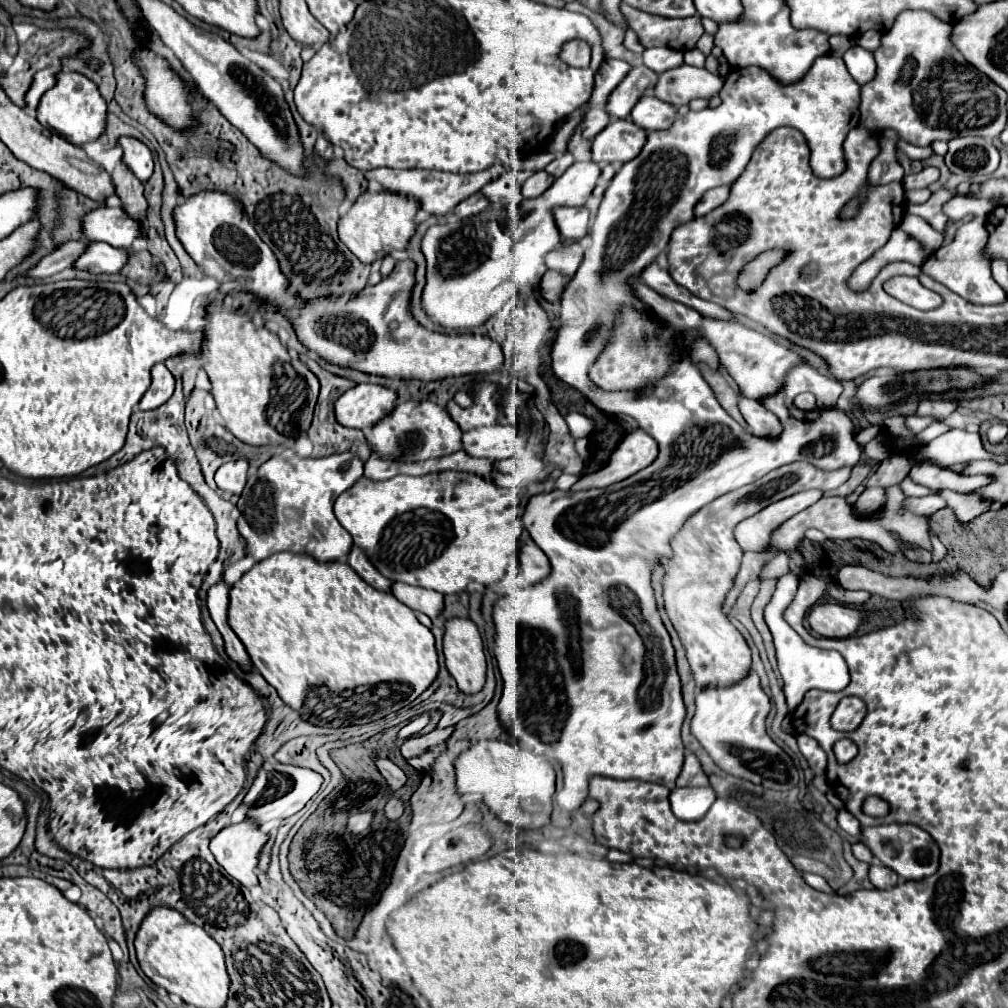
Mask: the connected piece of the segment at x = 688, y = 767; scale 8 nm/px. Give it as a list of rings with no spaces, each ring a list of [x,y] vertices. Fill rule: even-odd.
[[[685,753],[685,765],[681,775],[677,777],[677,787],[707,787],[709,779],[701,769],[701,763],[695,755]]]

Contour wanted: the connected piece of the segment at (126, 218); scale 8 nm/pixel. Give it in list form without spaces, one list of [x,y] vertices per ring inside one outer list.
[[[105,205],[83,217],[83,235],[89,241],[105,241],[115,247],[129,249],[133,239],[143,235],[143,223],[125,213],[121,205]]]

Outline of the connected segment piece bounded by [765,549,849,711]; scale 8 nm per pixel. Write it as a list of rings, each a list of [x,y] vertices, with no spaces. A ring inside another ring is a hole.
[[[791,549],[787,555],[789,555],[789,573],[785,573],[781,579],[777,579],[777,589],[775,589],[769,605],[765,607],[765,621],[767,621],[767,625],[771,629],[771,635],[773,635],[773,641],[775,641],[779,673],[781,673],[783,683],[785,683],[783,691],[785,691],[785,697],[787,697],[787,705],[789,705],[789,711],[795,711],[795,707],[801,703],[803,695],[809,689],[841,691],[843,687],[847,687],[849,685],[849,671],[847,671],[847,663],[843,661],[843,657],[837,651],[815,649],[815,647],[803,643],[803,639],[783,619],[785,609],[789,607],[789,603],[793,601],[793,597],[797,593],[799,577],[805,573],[805,561],[803,561],[801,551]]]

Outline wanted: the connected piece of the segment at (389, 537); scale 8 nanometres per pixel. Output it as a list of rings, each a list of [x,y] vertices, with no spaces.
[[[441,471],[423,477],[397,475],[383,483],[361,477],[351,489],[337,497],[335,515],[383,577],[451,595],[465,591],[471,581],[491,585],[505,575],[509,561],[515,557],[523,507],[511,489],[497,487],[473,473]]]

